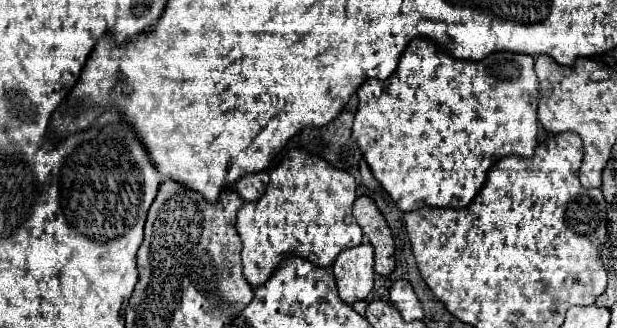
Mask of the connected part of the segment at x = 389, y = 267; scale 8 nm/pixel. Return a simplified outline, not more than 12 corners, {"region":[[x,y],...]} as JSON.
{"region":[[370,196],[356,198],[354,218],[374,246],[374,270],[396,266],[392,232]]}

